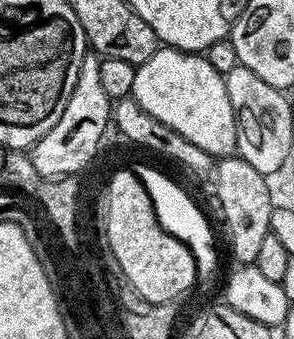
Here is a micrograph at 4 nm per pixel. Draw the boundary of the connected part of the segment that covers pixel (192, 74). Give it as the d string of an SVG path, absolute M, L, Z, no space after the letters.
M159 47L148 62L137 65L132 98L156 122L164 122L164 126L176 130L176 134L188 138L192 146L200 146L213 158L235 155L236 122L232 102L228 102L226 77L212 68L205 55Z

